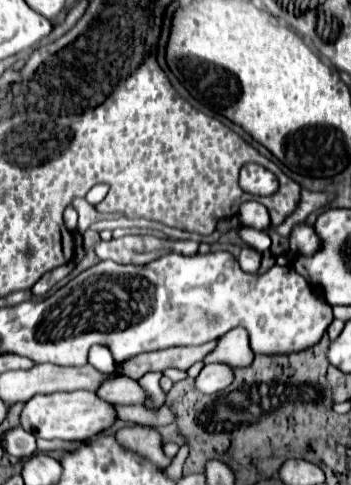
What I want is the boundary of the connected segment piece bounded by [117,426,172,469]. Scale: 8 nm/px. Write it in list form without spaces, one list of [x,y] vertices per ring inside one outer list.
[[[121,428],[117,432],[117,442],[119,446],[125,446],[133,450],[139,458],[147,458],[149,462],[161,469],[166,468],[172,461],[167,457],[162,449],[161,435],[151,428]]]

